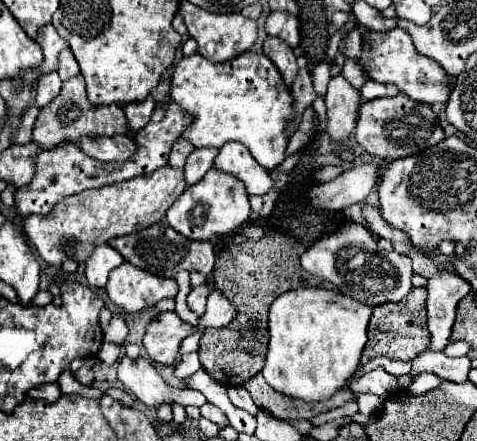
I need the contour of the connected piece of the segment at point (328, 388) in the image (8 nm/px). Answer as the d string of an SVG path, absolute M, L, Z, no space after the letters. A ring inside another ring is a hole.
M297 288L281 294L269 308L269 350L267 360L261 370L267 384L285 394L289 398L297 398L303 402L323 402L333 396L345 382L353 376L359 366L361 352L367 342L367 324L371 318L371 310L365 304L345 294L337 294L334 290L323 288Z

